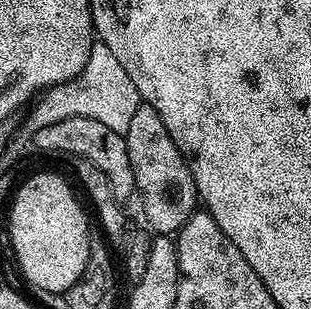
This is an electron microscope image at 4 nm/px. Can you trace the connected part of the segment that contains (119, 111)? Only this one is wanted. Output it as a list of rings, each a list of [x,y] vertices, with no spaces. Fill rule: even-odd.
[[[98,41],[92,42],[89,49],[89,61],[85,61],[85,69],[77,73],[68,83],[58,83],[48,87],[30,104],[27,116],[23,123],[18,124],[17,135],[21,140],[30,140],[37,129],[46,129],[56,121],[69,121],[69,117],[89,117],[93,121],[101,121],[113,133],[126,136],[130,123],[133,121],[133,113],[137,113],[141,100],[137,93],[137,85],[125,73],[121,61],[109,50],[109,45]]]

